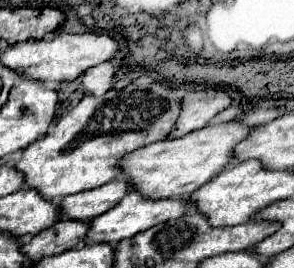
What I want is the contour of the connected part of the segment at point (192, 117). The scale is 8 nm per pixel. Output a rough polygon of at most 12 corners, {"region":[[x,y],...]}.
{"region":[[224,90],[188,92],[168,134],[180,138],[230,106]]}

